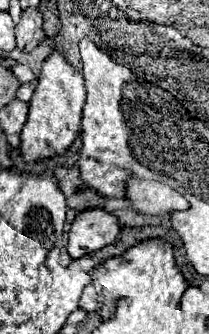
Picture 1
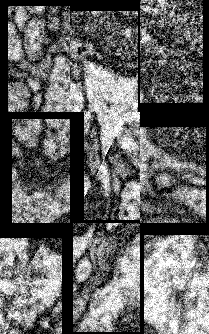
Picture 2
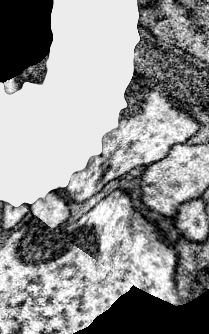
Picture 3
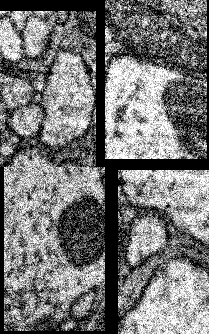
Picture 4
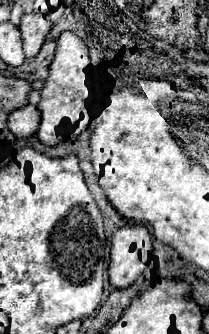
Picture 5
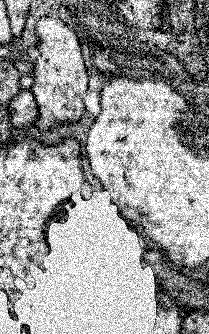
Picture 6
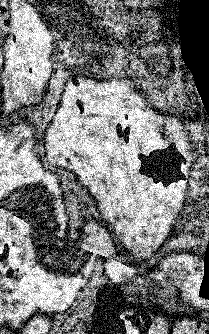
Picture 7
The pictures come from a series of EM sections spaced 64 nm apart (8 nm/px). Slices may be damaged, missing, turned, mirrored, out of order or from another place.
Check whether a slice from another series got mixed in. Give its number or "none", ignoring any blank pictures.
none

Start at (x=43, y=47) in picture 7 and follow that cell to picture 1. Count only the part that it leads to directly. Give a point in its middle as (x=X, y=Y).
(x=56, y=118)

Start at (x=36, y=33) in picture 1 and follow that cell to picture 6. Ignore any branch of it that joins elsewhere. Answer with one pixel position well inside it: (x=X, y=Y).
(x=19, y=6)

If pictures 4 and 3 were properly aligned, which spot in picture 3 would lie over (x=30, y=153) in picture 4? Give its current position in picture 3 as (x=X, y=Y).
(x=166, y=230)

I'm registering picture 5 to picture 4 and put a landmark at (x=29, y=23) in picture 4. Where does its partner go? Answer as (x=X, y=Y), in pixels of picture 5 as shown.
(x=35, y=28)

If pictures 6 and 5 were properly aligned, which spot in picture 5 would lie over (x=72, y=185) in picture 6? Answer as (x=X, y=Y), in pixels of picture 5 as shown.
(x=73, y=192)

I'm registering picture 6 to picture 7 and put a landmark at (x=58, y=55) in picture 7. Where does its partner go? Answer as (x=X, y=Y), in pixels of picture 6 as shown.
(x=90, y=64)

